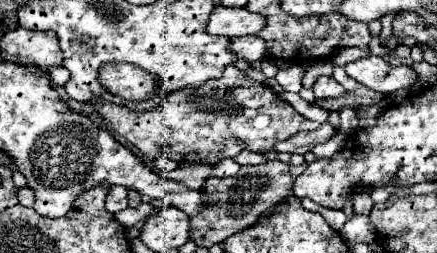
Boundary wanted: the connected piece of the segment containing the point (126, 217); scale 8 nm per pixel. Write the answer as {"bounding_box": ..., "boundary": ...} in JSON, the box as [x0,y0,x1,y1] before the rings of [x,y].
{"bounding_box":[115,204,157,228],"boundary":[[[141,204],[141,206],[137,206],[137,208],[125,208],[125,210],[121,210],[115,218],[117,218],[125,228],[131,228],[131,226],[135,226],[139,220],[143,220],[143,218],[155,214],[155,212],[157,212],[155,206],[151,206],[151,204]]]}

